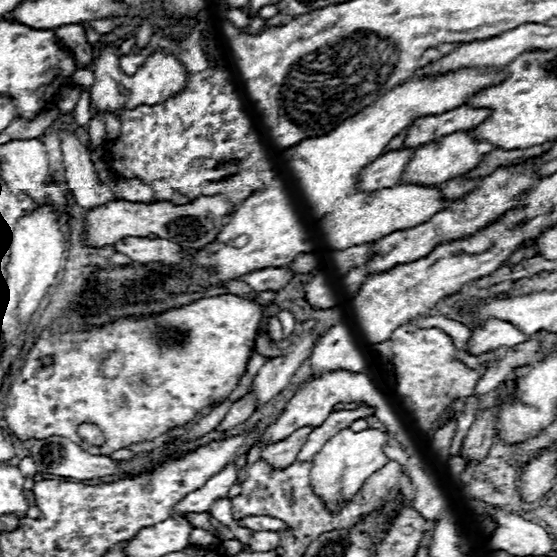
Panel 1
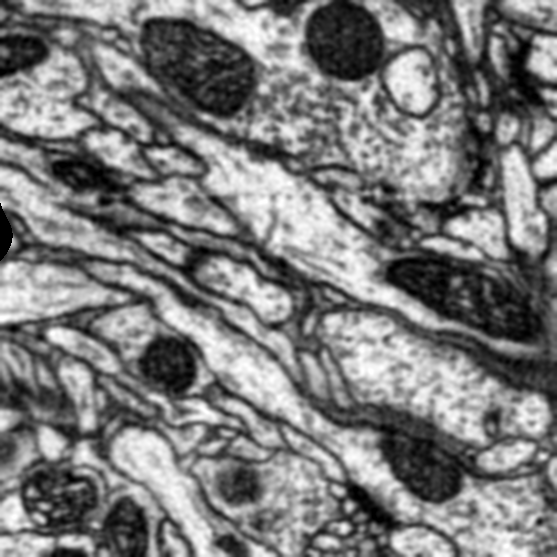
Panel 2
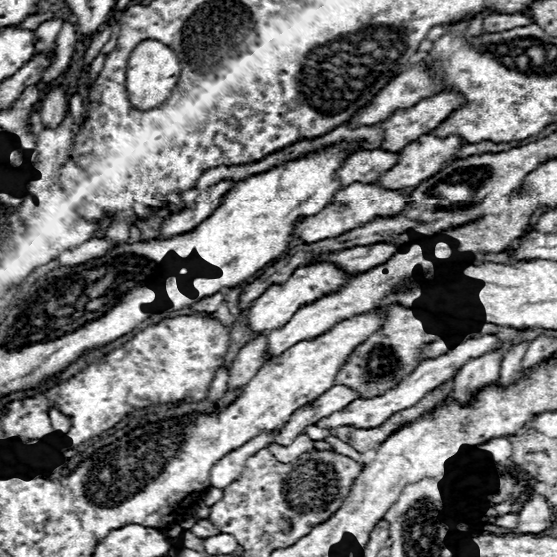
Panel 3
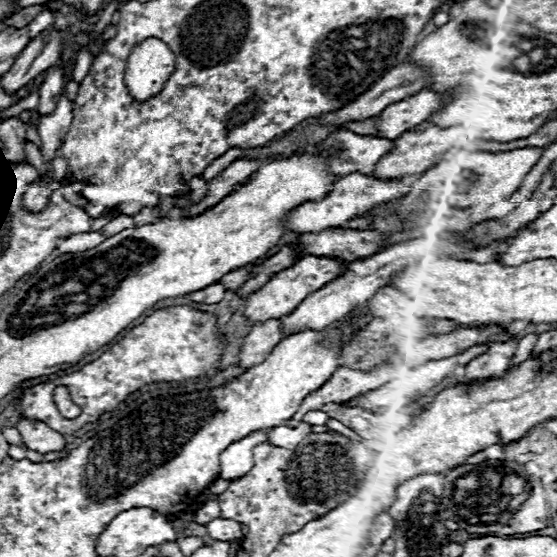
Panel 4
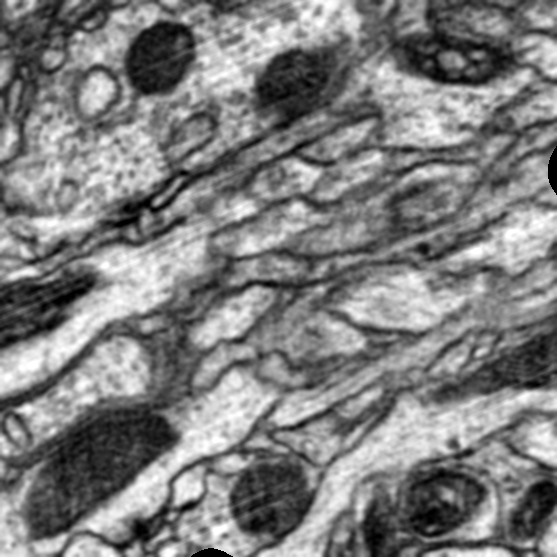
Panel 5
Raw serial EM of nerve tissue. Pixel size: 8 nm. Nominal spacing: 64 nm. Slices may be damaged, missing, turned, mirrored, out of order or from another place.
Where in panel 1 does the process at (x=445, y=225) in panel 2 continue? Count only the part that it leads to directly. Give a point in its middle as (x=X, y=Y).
(x=192, y=225)

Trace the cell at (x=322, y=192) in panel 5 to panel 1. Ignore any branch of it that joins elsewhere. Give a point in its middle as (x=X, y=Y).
(x=435, y=163)

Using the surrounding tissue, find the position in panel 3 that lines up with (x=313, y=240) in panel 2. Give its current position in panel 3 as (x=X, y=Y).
(x=238, y=245)

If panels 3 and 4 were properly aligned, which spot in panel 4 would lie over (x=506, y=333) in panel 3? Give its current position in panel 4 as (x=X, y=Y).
(x=509, y=335)

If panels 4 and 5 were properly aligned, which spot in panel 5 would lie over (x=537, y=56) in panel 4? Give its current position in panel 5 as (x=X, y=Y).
(x=487, y=66)

